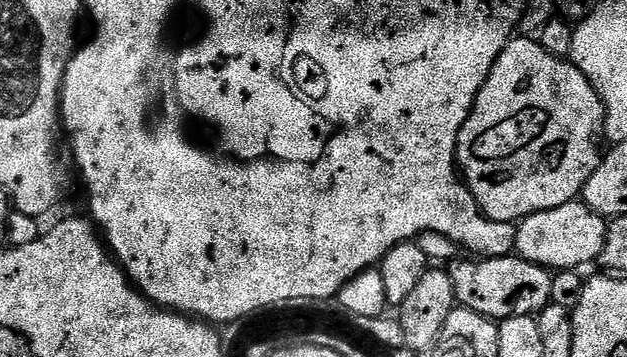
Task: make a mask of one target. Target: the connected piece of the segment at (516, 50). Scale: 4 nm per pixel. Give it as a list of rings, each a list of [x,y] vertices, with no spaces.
[[[512,40],[509,45],[504,48],[501,52],[501,56],[497,60],[497,64],[493,69],[489,72],[489,80],[480,88],[479,90],[479,99],[473,104],[473,108],[471,109],[471,114],[465,120],[465,124],[463,125],[463,130],[459,133],[459,147],[457,148],[457,152],[455,153],[457,159],[457,165],[459,167],[460,175],[464,182],[467,183],[468,188],[473,192],[473,196],[477,200],[477,204],[479,205],[479,209],[483,212],[483,217],[491,219],[492,222],[513,222],[520,223],[524,218],[528,218],[529,216],[533,216],[537,212],[545,212],[546,210],[552,210],[553,208],[561,208],[561,204],[565,204],[566,202],[574,202],[576,201],[577,196],[582,195],[583,187],[589,181],[592,171],[595,171],[599,163],[601,161],[601,150],[599,152],[599,138],[601,142],[601,131],[603,129],[603,124],[605,121],[605,111],[600,103],[599,97],[597,96],[597,92],[591,89],[591,85],[589,84],[589,80],[581,71],[576,68],[573,64],[568,64],[562,58],[553,58],[549,52],[545,52],[543,50],[543,45],[541,45],[538,40]]]

